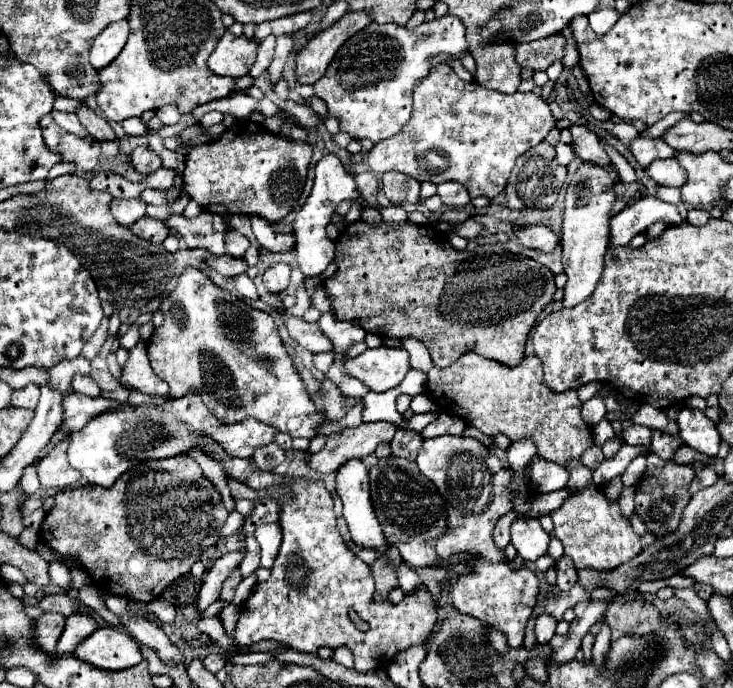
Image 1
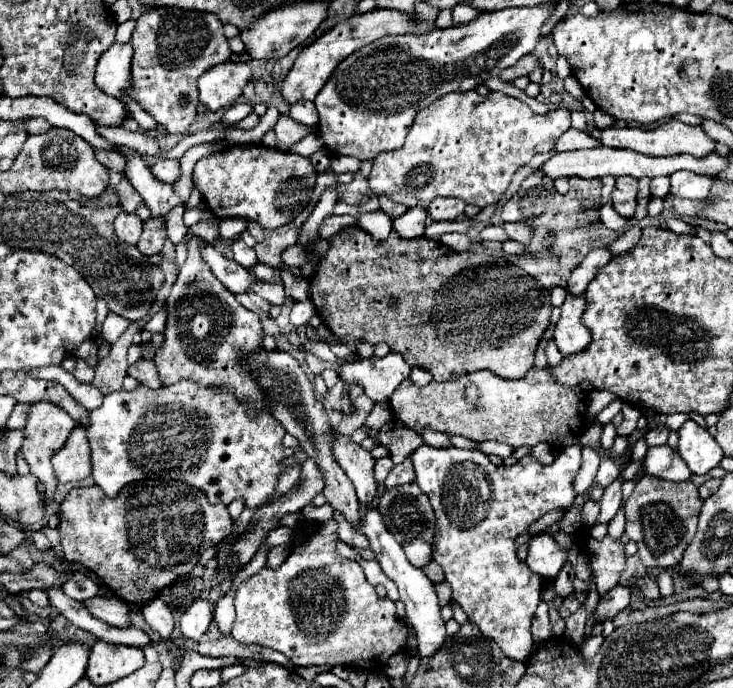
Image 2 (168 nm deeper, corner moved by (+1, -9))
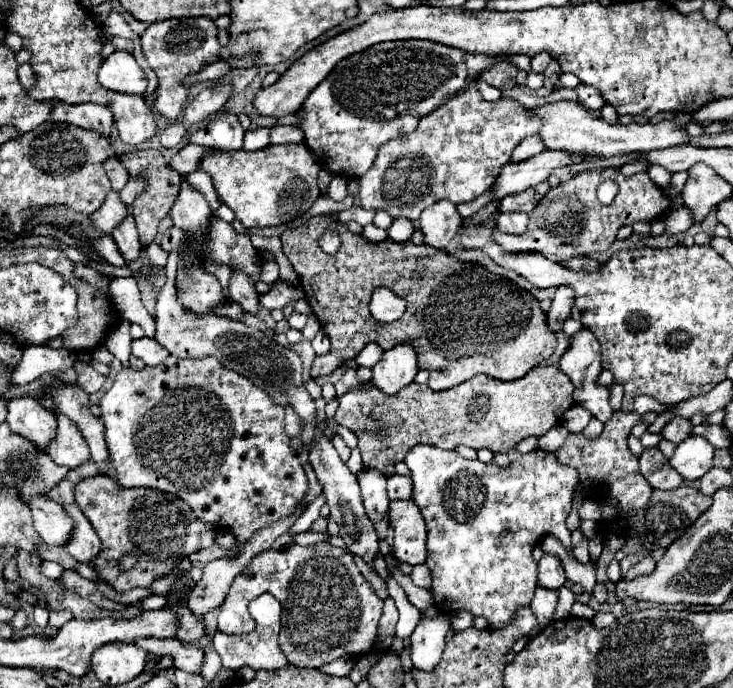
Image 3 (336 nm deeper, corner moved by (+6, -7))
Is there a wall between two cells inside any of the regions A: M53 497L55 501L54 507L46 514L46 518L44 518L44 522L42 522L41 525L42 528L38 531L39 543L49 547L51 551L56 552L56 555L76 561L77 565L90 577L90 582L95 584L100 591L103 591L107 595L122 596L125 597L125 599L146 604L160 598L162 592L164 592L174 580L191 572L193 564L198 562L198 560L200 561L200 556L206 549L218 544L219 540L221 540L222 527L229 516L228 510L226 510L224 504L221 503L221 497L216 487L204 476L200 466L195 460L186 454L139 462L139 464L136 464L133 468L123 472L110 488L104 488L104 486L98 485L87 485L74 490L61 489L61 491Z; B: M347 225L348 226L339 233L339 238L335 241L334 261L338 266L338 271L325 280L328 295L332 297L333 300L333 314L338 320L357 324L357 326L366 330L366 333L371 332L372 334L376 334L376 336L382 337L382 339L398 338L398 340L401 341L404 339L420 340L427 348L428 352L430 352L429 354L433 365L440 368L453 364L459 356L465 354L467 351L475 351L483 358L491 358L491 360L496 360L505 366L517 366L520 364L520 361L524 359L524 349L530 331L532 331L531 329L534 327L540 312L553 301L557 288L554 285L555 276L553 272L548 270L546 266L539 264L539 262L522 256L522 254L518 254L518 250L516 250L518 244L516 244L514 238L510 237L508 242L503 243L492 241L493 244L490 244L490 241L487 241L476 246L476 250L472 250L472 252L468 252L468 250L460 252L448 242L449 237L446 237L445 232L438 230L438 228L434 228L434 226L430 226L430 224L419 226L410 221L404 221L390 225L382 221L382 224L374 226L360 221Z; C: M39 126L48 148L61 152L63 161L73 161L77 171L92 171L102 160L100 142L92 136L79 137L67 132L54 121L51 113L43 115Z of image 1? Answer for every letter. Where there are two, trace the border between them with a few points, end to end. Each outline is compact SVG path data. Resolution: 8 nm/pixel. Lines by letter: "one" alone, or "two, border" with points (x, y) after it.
A: one
B: one
C: one

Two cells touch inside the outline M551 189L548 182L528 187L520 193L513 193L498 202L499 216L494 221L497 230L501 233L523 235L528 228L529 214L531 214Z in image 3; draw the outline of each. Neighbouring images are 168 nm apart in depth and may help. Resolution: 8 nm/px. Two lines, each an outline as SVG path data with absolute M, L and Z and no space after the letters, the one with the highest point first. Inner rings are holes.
M548 182L539 183L534 187L528 187L520 193L513 193L506 198L502 198L498 202L499 213L526 213L531 214L546 195L546 192L551 189Z
M500 213L493 224L501 233L523 235L528 228L528 222L529 214L526 213Z

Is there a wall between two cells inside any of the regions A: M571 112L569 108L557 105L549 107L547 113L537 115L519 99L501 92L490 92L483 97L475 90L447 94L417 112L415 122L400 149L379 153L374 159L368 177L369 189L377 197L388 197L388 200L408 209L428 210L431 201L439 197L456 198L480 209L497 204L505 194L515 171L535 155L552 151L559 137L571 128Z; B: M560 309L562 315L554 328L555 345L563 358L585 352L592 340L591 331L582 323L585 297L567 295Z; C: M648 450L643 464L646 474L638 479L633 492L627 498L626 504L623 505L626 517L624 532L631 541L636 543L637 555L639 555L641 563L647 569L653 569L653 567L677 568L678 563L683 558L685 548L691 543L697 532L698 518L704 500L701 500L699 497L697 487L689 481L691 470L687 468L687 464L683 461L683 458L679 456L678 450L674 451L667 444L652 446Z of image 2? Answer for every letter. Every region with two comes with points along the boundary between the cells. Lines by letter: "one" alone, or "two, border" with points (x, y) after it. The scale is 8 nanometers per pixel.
A: one
B: one
C: two, border (646, 474), (672, 481), (688, 480)

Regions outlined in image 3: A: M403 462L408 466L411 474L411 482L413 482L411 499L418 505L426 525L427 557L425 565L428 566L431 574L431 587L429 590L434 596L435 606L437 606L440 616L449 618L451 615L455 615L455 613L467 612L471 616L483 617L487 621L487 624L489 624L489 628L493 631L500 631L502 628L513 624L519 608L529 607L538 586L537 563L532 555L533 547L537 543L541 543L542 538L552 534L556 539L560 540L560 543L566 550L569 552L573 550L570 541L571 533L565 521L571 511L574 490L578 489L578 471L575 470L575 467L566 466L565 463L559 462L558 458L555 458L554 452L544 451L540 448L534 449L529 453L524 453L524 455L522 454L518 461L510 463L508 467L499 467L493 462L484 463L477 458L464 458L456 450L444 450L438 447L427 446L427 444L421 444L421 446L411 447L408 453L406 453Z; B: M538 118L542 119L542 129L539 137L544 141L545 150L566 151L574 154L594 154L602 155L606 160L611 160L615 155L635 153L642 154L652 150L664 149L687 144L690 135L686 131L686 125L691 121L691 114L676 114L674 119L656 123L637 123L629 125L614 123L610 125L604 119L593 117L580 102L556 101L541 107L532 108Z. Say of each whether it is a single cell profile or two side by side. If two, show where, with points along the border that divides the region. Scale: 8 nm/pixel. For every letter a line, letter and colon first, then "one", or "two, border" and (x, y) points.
A: one
B: one

